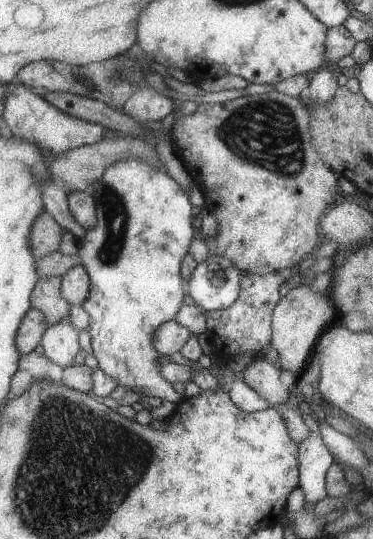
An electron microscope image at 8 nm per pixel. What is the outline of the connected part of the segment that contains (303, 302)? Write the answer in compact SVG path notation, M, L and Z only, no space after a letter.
M303 280L302 284L294 286L285 296L280 298L273 311L271 344L279 355L283 370L290 370L300 375L304 361L312 347L316 346L322 333L328 330L336 317L335 305L328 293L314 292L311 283Z

